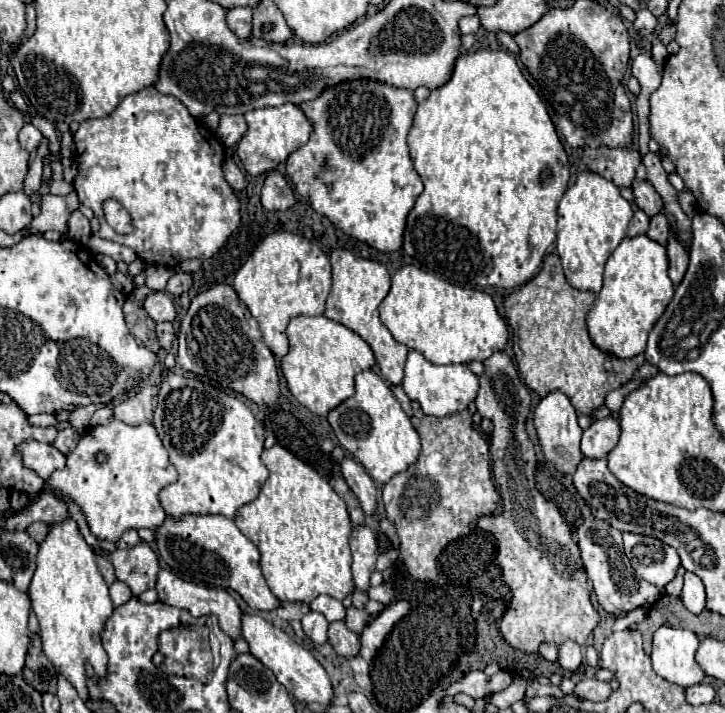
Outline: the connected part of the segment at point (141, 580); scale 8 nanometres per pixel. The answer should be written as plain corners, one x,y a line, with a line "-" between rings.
138,544
132,550
116,550
108,556
116,568
116,578
126,582
134,596
156,586
158,578
158,556
146,544

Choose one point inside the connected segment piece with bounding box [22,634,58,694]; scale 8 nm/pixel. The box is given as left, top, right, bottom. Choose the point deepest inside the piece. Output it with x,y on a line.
39,673

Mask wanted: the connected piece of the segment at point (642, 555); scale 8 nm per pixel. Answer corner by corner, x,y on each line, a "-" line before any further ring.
624,534
624,554
630,558
636,574
658,588
674,580
680,568
678,552
652,536

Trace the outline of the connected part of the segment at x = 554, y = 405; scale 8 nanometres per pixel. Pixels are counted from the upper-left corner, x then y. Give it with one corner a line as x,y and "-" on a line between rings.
550,392
546,398
540,400
540,404
534,410
534,426
540,438
542,452
546,460
560,472
560,474
574,474
580,460
584,454
580,452
580,438
582,438
582,428
578,426
576,410
570,402
570,398
562,392

